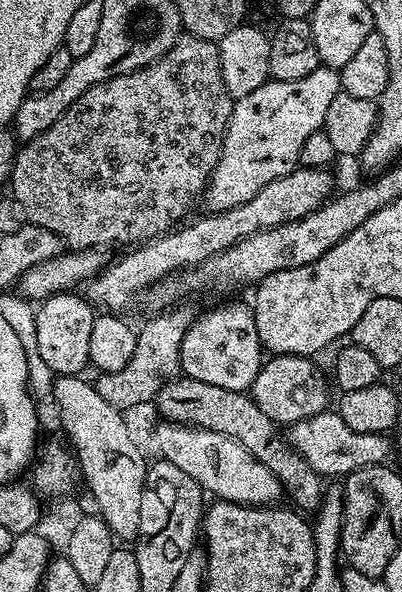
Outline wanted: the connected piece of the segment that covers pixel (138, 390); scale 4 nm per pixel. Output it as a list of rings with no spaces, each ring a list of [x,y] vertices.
[[[182,305],[168,308],[166,311],[155,315],[159,317],[151,317],[143,326],[138,326],[137,347],[133,351],[133,359],[129,359],[129,363],[125,363],[125,367],[121,367],[121,371],[99,373],[96,376],[97,379],[94,378],[93,384],[97,395],[101,395],[105,399],[105,403],[113,403],[113,407],[117,407],[120,411],[128,411],[127,409],[133,408],[134,405],[143,405],[146,401],[147,404],[154,402],[155,396],[161,391],[161,387],[180,376],[181,339],[185,339],[185,331],[197,316],[196,310],[193,311],[189,306]]]

